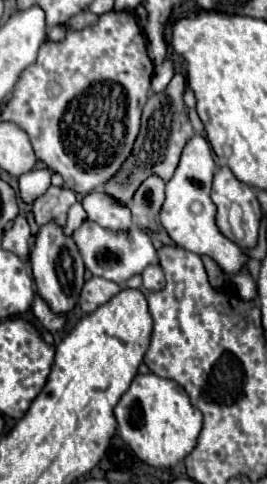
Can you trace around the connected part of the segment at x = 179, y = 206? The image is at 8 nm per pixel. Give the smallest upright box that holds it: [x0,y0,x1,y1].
[161,134,249,276]

